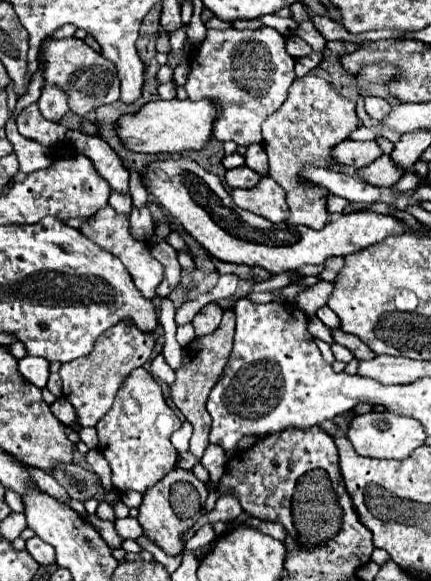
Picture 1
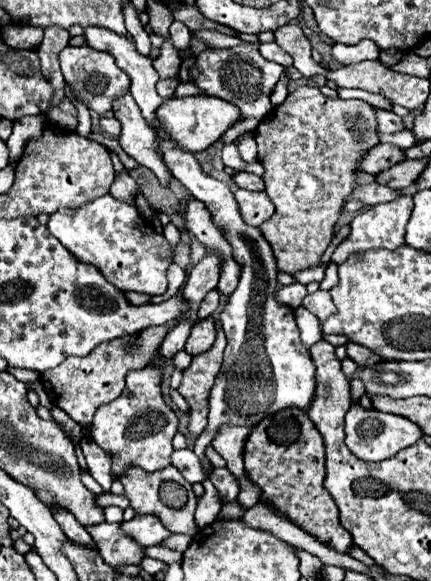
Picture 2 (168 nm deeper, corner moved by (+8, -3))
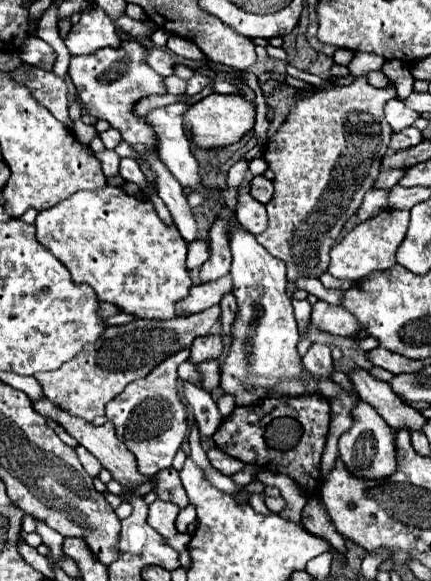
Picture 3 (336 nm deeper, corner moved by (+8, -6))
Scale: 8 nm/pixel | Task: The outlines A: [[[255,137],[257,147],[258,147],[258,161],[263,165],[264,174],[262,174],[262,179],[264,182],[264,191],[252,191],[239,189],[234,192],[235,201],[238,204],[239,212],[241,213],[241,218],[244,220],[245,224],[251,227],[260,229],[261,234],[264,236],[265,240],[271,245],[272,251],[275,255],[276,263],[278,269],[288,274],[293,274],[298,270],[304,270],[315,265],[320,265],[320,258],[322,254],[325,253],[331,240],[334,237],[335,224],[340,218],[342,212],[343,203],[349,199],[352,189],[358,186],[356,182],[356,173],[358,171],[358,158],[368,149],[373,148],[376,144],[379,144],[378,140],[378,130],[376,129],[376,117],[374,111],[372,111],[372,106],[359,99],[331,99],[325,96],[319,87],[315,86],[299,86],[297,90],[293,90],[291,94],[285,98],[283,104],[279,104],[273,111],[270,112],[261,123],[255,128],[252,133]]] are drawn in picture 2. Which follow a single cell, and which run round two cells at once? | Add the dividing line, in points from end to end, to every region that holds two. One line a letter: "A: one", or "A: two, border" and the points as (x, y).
A: two, border (264, 191), (274, 206), (274, 211), (260, 228)

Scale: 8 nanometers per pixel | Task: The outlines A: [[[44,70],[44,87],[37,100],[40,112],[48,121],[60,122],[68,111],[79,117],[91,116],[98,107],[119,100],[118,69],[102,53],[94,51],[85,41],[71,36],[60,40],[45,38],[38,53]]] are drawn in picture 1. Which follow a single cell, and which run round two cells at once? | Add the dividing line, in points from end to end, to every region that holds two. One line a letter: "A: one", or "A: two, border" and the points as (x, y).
A: two, border (44, 84), (52, 83), (59, 87), (67, 96), (67, 105), (70, 110)

